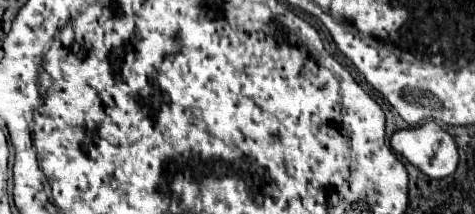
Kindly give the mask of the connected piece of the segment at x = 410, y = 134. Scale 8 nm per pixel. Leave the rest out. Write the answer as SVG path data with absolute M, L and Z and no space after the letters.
M429 121L419 127L395 131L391 137L391 149L399 153L401 157L405 157L411 165L415 165L419 171L423 171L431 179L443 179L451 175L459 163L459 153L453 137L447 131L443 131L435 121Z

